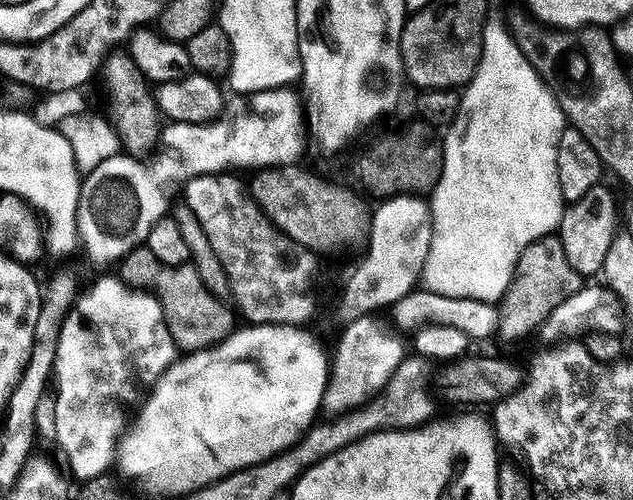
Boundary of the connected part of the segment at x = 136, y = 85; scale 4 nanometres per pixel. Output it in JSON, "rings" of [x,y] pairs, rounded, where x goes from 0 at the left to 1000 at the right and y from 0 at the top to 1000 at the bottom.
{"rings":[[[171,106],[160,134],[163,188],[169,194],[166,234],[180,256],[182,268],[188,276],[190,294],[209,316],[232,320],[248,300],[248,294],[235,280],[246,280],[254,270],[251,210],[245,204],[245,190],[234,158],[226,154],[216,128],[207,118],[205,106],[182,106]]]}

